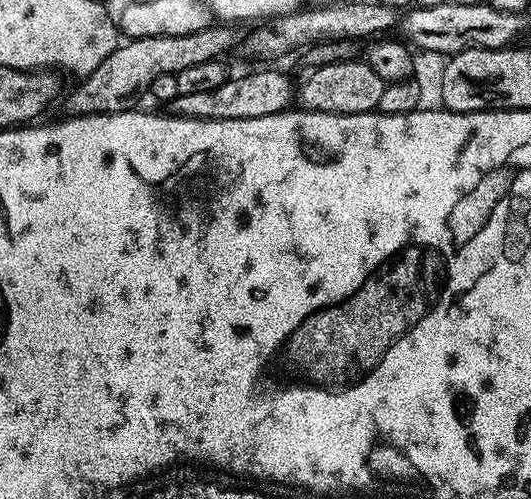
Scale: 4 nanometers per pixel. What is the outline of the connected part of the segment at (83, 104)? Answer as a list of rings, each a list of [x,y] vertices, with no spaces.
[[[213,26],[200,30],[198,34],[182,34],[181,36],[144,36],[140,40],[129,39],[128,44],[121,43],[109,56],[101,59],[100,65],[93,72],[83,77],[84,81],[73,90],[65,102],[64,108],[69,117],[74,116],[107,116],[110,112],[127,112],[133,107],[132,99],[140,91],[151,89],[154,78],[158,74],[170,74],[186,70],[186,66],[198,66],[198,62],[208,62],[217,54],[224,54],[232,44],[232,32],[228,26]]]

